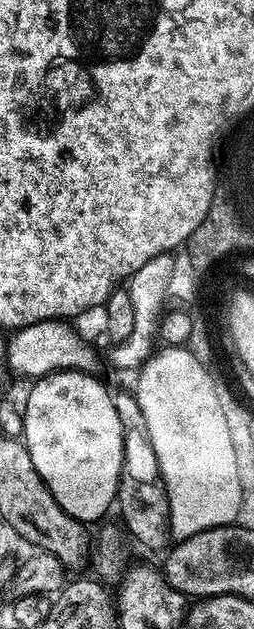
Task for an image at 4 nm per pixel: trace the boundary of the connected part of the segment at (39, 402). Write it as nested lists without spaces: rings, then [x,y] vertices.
[[[60,370],[37,379],[26,398],[22,432],[32,464],[55,497],[56,504],[79,524],[97,523],[115,505],[122,480],[122,416],[106,386],[93,373],[84,370]]]

